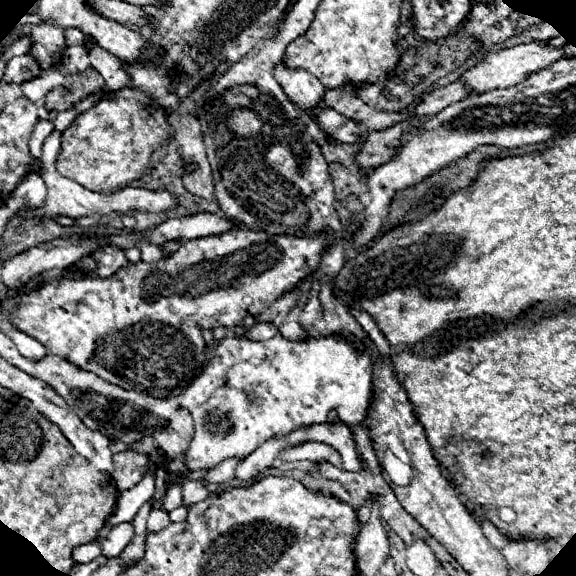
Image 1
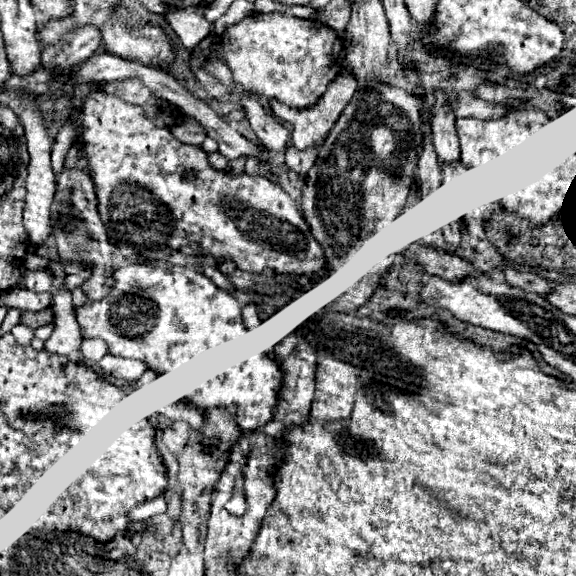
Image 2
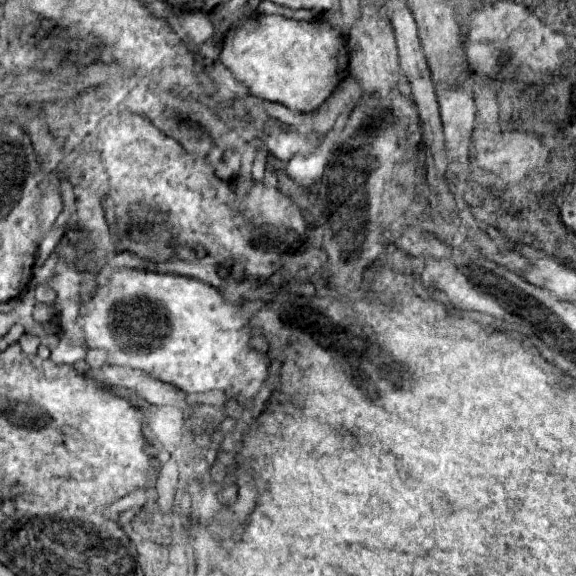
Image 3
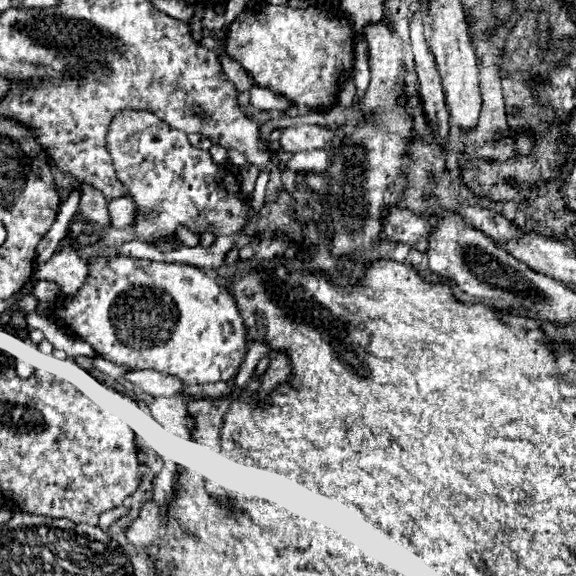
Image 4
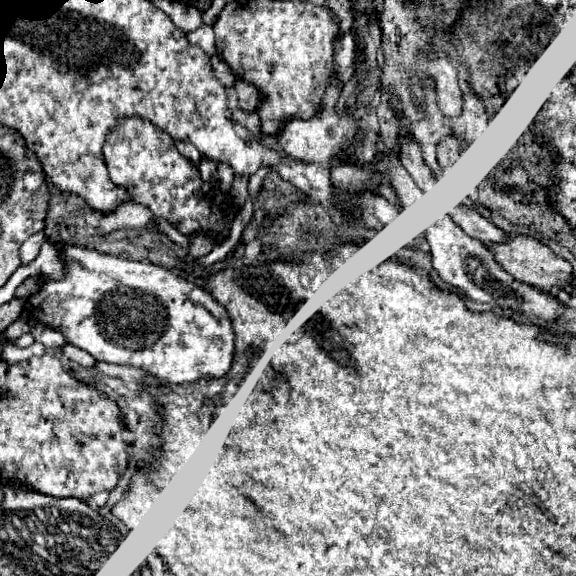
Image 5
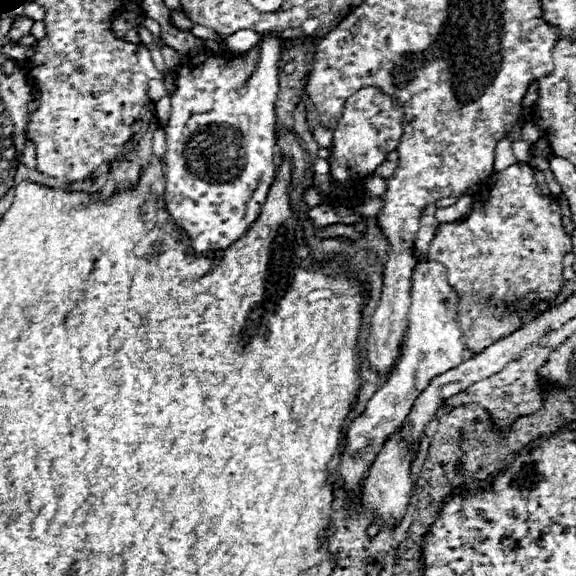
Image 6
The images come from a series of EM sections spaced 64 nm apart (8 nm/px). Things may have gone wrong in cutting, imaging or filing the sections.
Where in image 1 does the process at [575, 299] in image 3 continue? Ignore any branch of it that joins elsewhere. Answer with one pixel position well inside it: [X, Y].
[501, 70]

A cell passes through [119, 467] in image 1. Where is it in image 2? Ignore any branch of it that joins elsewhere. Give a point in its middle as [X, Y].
[35, 281]

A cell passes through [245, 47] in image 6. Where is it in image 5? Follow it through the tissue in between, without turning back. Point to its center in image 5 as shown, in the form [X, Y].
[30, 249]

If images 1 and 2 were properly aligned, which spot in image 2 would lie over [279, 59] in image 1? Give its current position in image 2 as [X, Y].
[447, 121]

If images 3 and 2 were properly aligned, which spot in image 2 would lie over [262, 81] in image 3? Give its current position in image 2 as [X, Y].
[259, 77]

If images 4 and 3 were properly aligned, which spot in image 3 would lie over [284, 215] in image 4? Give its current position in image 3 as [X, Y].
[280, 222]

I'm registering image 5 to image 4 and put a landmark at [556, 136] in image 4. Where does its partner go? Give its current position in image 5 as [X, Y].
[560, 157]

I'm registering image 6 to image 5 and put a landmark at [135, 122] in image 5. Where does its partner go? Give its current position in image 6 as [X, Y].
[406, 105]

